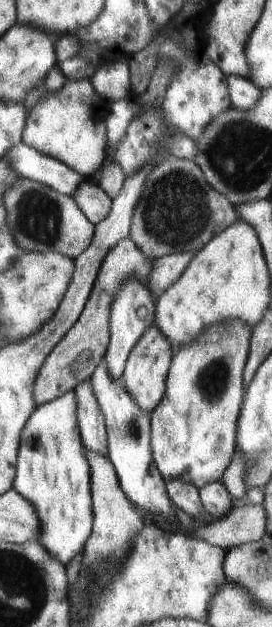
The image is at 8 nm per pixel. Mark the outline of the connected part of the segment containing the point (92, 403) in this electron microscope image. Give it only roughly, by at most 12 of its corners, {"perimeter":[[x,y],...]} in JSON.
{"perimeter":[[89,379],[73,392],[82,443],[108,455],[105,414]]}

